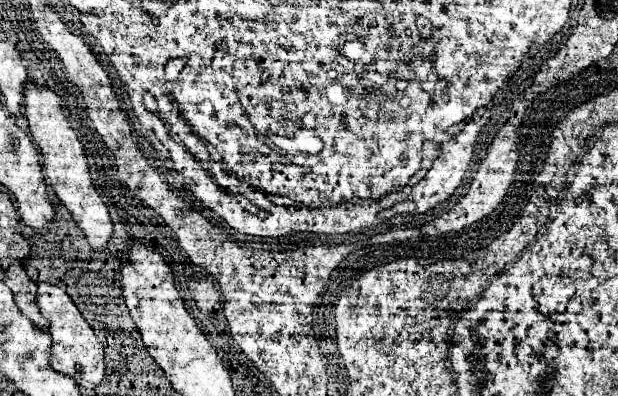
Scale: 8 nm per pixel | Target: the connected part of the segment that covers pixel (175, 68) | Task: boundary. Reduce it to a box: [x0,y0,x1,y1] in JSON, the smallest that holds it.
[164,57,186,81]

